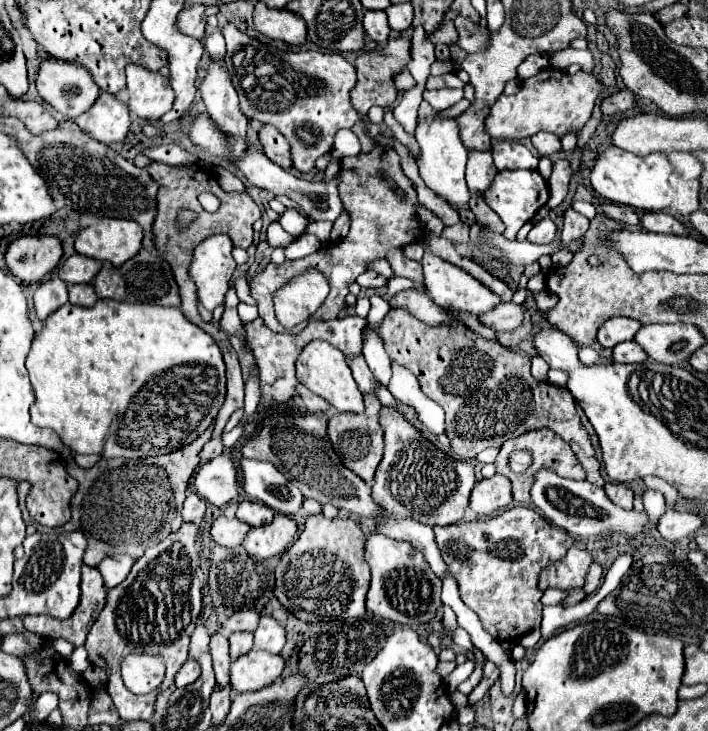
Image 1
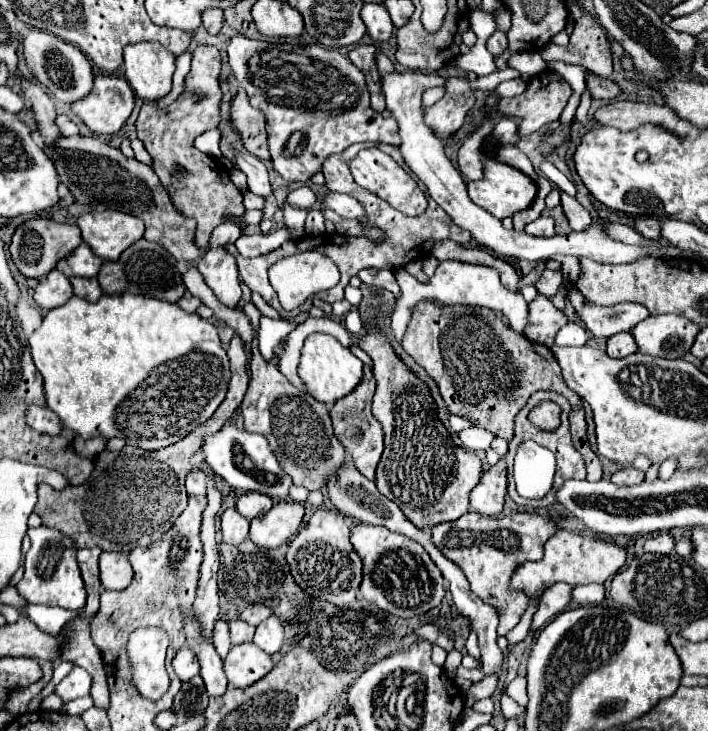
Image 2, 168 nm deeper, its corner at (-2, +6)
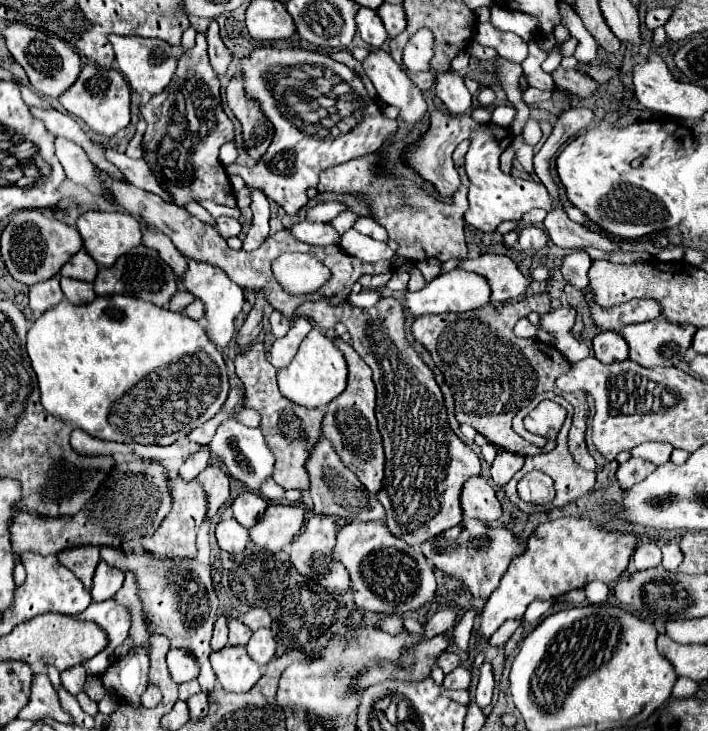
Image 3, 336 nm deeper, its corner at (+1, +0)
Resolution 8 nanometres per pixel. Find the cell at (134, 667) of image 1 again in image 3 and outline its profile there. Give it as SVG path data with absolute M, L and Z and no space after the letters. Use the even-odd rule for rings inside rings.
M149 685L147 691L141 695L141 705L143 707L155 707L161 703L161 691L157 685Z

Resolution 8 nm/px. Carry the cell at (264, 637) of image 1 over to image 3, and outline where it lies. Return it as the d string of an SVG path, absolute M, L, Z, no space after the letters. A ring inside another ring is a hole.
M257 629L251 637L251 641L247 643L247 653L255 663L267 665L275 655L275 639L273 639L271 631L269 629Z

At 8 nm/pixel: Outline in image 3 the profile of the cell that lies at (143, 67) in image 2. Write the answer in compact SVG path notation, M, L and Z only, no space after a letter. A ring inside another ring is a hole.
M111 35L109 41L115 49L115 61L119 65L119 71L123 73L123 77L127 77L127 83L131 85L133 91L155 95L163 91L163 87L167 87L177 67L173 47L167 41L151 39L151 37L137 37L137 35Z

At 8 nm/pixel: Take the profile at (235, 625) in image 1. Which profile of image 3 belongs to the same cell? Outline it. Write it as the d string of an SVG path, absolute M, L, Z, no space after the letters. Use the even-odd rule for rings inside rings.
M250 609L249 613L245 613L243 617L243 623L251 629L251 631L257 631L259 627L270 627L272 619L267 613L267 609Z

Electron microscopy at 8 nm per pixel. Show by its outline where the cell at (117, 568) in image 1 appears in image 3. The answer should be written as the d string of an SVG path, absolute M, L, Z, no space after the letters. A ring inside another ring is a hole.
M101 561L97 565L97 571L95 571L95 577L93 577L93 585L91 585L93 601L113 599L113 595L123 587L123 579L125 579L125 575L117 567L107 565L105 561Z

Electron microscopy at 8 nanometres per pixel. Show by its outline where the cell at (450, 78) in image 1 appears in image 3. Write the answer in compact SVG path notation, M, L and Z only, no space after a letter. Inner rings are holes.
M373 49L363 59L363 71L377 89L377 97L401 109L401 119L407 123L423 121L427 103L421 91L411 83L407 73L383 49Z

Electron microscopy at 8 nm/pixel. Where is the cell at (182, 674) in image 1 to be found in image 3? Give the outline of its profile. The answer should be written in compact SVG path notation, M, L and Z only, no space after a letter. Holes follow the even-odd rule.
M169 649L167 667L175 683L185 683L185 681L197 679L199 675L199 663L185 649Z

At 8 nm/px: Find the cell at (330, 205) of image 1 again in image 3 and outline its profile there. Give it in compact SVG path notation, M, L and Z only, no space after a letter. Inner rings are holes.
M361 217L361 219L355 223L355 229L357 229L357 231L363 231L365 235L369 235L369 237L373 237L373 239L377 239L377 241L387 241L387 239L389 239L385 227L381 227L381 225L379 225L375 219L371 219L371 217Z

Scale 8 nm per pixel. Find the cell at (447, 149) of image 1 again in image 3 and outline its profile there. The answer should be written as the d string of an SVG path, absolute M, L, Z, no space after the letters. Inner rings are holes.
M453 69L435 71L435 93L451 115L463 115L471 109L471 93L467 91L463 77Z

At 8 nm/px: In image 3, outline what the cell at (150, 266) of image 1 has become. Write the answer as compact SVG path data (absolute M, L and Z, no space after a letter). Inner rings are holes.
M139 245L131 249L129 253L121 255L113 267L103 267L99 269L95 277L95 293L97 295L129 295L129 297L139 297L143 301L149 301L153 305L165 307L173 293L177 291L177 279L171 267L159 257L155 249L149 249L145 245Z

